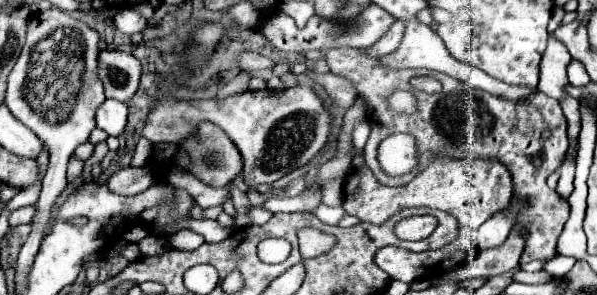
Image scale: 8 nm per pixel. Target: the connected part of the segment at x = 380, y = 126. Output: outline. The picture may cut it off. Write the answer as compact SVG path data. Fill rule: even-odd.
M340 47L326 51L326 63L332 73L346 77L352 81L358 95L368 103L370 115L368 123L372 133L364 147L364 161L374 171L382 185L390 185L390 177L380 169L378 163L378 145L384 137L392 133L408 133L416 137L418 149L418 169L424 169L434 153L444 157L462 159L462 157L490 157L506 161L512 177L514 177L514 197L522 197L528 207L520 209L518 223L528 223L528 241L520 263L536 261L536 259L554 259L556 241L564 229L564 221L568 221L568 201L562 199L556 191L546 185L546 177L556 171L556 167L568 155L576 153L576 137L580 133L580 111L578 101L574 97L564 97L560 103L544 93L536 93L536 97L524 101L508 101L506 97L496 97L492 93L484 93L482 89L472 89L472 85L464 85L464 81L456 81L444 73L428 71L428 69L382 69L378 59L368 57L362 49ZM418 75L430 75L442 83L442 91L436 95L428 95L422 91L414 91L418 99L416 115L398 114L386 105L386 97L396 89L410 91L410 79ZM562 105L562 109L560 109ZM568 119L568 133L566 133ZM570 137L570 149L568 149Z

